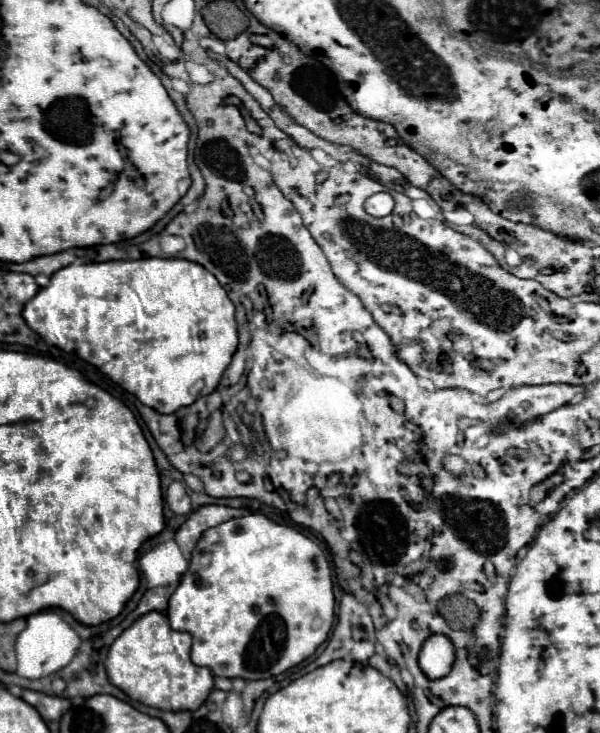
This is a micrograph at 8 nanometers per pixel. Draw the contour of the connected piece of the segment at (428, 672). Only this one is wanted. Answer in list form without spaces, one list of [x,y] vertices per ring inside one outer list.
[[[432,635],[424,641],[420,651],[420,669],[428,679],[442,679],[448,675],[454,661],[454,649],[448,637]]]

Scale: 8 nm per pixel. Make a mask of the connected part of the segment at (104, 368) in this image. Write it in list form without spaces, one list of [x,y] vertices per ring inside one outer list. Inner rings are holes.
[[[176,257],[68,265],[56,271],[50,277],[50,285],[40,289],[36,297],[24,305],[22,317],[48,345],[66,353],[76,353],[114,383],[140,381],[140,385],[132,389],[132,395],[136,395],[142,405],[164,415],[176,413],[178,409],[192,405],[198,397],[210,395],[238,349],[234,305],[226,289],[200,263]],[[196,381],[204,381],[204,395],[190,393],[190,387]]]

